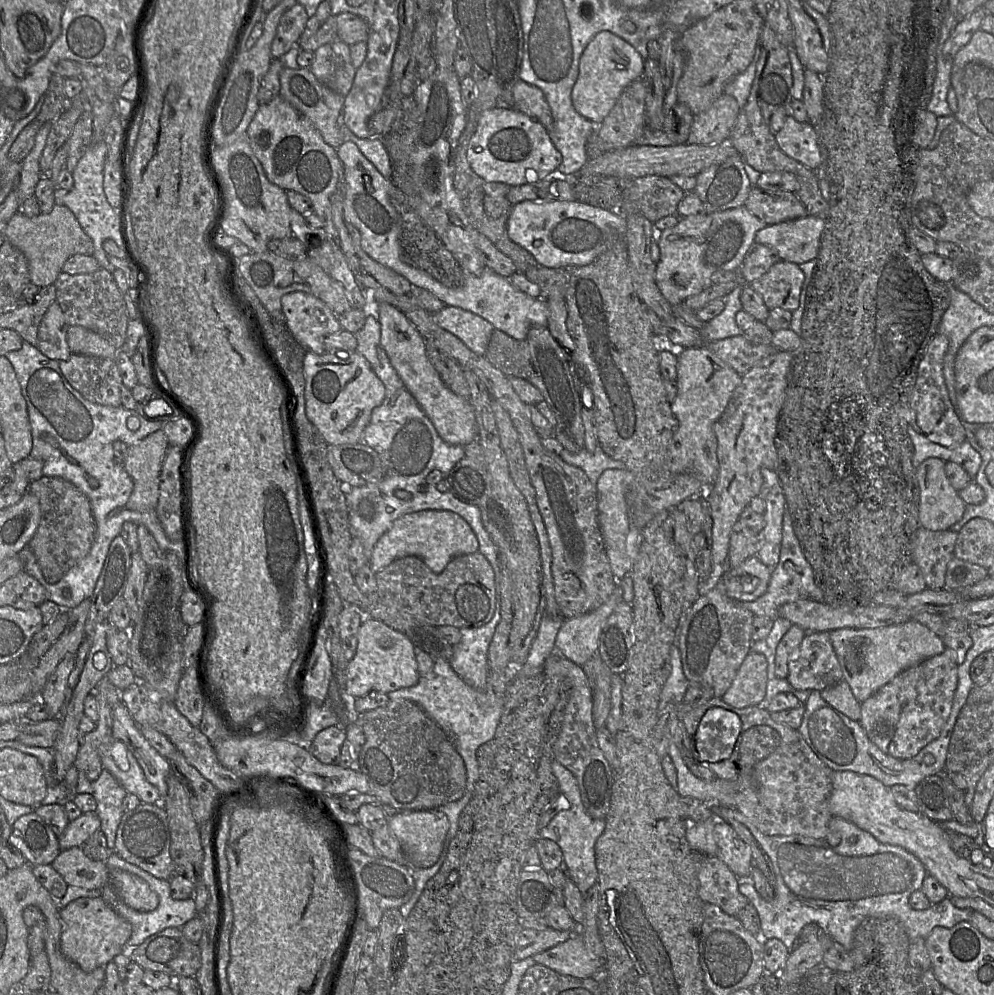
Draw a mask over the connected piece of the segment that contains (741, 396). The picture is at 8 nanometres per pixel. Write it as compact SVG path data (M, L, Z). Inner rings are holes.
M778 351L755 364L741 377L723 414L713 425L717 439L718 473L711 493L701 501L708 505L712 518L713 565L726 563L734 524L751 500L761 494L763 470L773 471L776 468L778 456L774 438L778 419L775 413L783 406L786 375L792 358L792 352Z

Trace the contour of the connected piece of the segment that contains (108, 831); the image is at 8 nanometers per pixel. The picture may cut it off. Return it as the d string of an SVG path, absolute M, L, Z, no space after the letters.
M102 769L98 779L94 781L88 780L79 771L74 791L77 794L89 794L95 799L95 814L101 821L100 831L106 836L108 848L113 850L117 828L124 813L122 802L127 791L106 769Z

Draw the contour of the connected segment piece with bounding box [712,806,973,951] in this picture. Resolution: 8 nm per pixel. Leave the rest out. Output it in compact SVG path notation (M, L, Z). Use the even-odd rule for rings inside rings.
M712 808L717 819L729 824L733 820L743 823L769 857L777 884L775 897L772 900L762 898L751 876L739 877L738 889L759 914L762 939L779 939L789 951L794 949L794 942L809 923L818 924L832 940L850 951L854 932L866 918L897 918L905 926L910 942L918 937L926 939L937 926L952 928L961 921L969 921L973 913L970 908L955 907L950 896L925 910L913 909L909 897L922 888L928 875L925 866L906 849L882 843L847 820L832 817L826 840L801 835L766 835L737 809Z

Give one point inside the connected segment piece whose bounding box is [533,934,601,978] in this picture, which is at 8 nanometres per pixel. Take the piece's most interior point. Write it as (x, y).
(570, 958)

